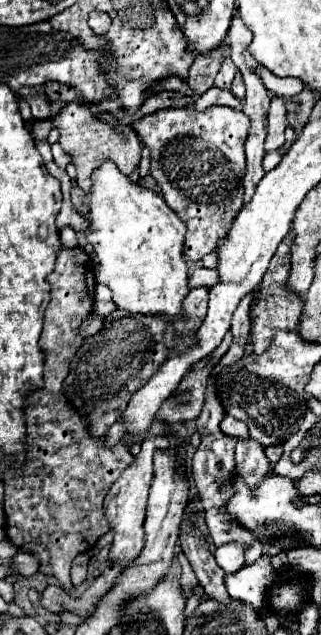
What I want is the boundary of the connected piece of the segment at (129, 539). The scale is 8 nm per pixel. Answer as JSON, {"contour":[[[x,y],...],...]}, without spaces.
{"contour":[[[147,435],[141,445],[141,453],[135,461],[121,473],[121,477],[113,483],[105,497],[105,515],[109,517],[111,529],[115,529],[115,539],[111,547],[111,561],[133,561],[139,557],[145,545],[145,509],[147,509],[147,495],[153,481],[153,453],[155,449],[169,449],[169,439],[163,435]]]}

